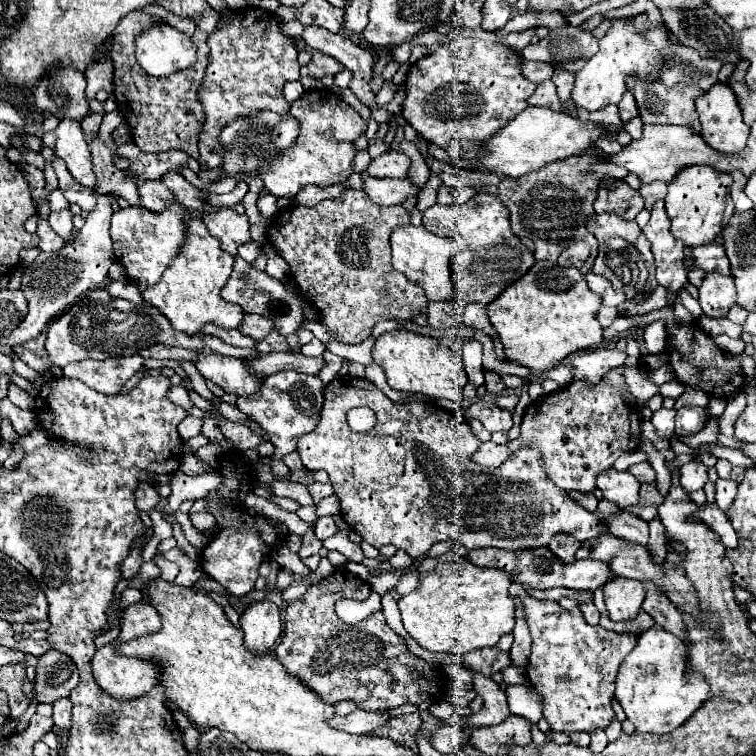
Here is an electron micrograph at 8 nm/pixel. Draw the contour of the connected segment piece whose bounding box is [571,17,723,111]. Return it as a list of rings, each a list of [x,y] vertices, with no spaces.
[[[633,17],[629,19],[613,19],[613,27],[609,33],[599,39],[599,53],[595,53],[589,63],[577,73],[575,87],[571,99],[577,107],[587,111],[599,111],[607,105],[617,105],[621,95],[625,93],[625,79],[627,75],[635,73],[639,77],[657,77],[665,85],[699,85],[711,87],[717,81],[717,73],[721,69],[721,61],[703,59],[695,49],[685,45],[675,45],[667,39],[665,29],[645,31],[641,35],[633,33]]]

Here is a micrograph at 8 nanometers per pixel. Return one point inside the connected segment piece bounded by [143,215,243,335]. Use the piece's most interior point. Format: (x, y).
(188, 295)

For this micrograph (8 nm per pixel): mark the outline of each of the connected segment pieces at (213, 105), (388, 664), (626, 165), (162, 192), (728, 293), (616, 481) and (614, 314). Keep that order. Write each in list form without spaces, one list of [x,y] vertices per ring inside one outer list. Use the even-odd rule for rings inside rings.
[[[253,5],[235,11],[229,21],[217,21],[217,29],[207,37],[207,45],[211,49],[209,63],[197,91],[205,111],[205,125],[199,135],[199,161],[213,169],[221,167],[225,149],[219,135],[225,125],[237,117],[253,117],[265,109],[279,115],[289,113],[283,85],[287,81],[299,81],[299,63],[293,39],[281,33],[281,19]]]
[[[335,571],[317,585],[311,585],[301,599],[297,599],[285,609],[285,629],[279,645],[275,647],[275,657],[281,661],[281,665],[291,677],[297,677],[303,685],[317,693],[321,701],[331,705],[339,701],[353,701],[363,711],[385,711],[405,703],[419,705],[439,701],[443,693],[447,695],[447,677],[437,667],[409,653],[403,639],[393,633],[393,629],[385,623],[385,617],[381,613],[371,615],[369,619],[363,619],[357,625],[347,625],[337,617],[335,603],[339,599],[365,601],[369,593],[369,583],[359,577],[353,577],[349,571]]]
[[[643,125],[643,137],[633,139],[617,155],[607,155],[605,161],[617,163],[629,173],[635,173],[641,183],[651,181],[673,181],[675,175],[689,165],[713,165],[713,149],[703,141],[699,131],[688,126],[678,125]]]
[[[149,181],[149,185],[137,185],[143,207],[153,211],[153,213],[161,213],[165,211],[169,205],[177,203],[175,195],[169,193],[169,189],[161,183],[161,185],[153,185],[153,181]]]
[[[705,273],[703,283],[699,287],[699,303],[707,317],[725,317],[729,307],[735,303],[735,297],[735,285],[729,275]]]
[[[605,469],[599,477],[597,477],[597,487],[603,491],[603,497],[607,501],[613,501],[615,505],[619,505],[621,509],[635,505],[639,501],[639,487],[641,483],[629,473],[621,473],[617,469]]]
[[[601,307],[601,309],[597,311],[597,321],[599,321],[603,327],[611,325],[617,317],[619,317],[619,311],[613,309],[613,307]]]

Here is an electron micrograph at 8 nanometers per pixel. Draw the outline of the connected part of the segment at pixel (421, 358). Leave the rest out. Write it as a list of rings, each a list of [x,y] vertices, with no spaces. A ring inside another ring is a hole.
[[[405,329],[383,333],[381,337],[377,337],[377,343],[373,347],[373,361],[385,371],[387,383],[395,391],[463,403],[467,373],[461,365],[461,357],[457,357],[457,353],[453,353],[449,347],[441,347],[433,337]]]

